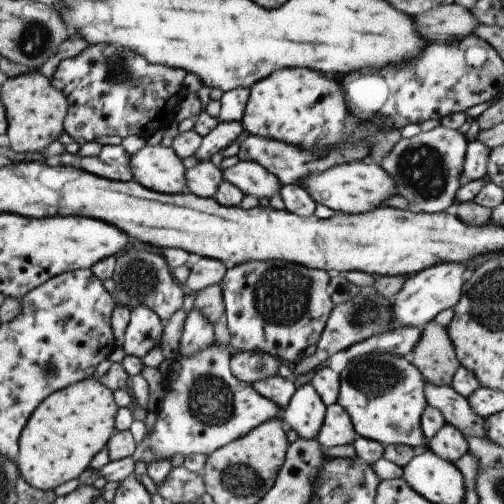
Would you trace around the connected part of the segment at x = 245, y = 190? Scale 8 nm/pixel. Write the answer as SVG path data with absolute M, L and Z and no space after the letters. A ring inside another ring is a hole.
M238 161L221 172L224 180L236 186L243 195L251 194L257 199L269 199L282 189L278 178L253 161Z

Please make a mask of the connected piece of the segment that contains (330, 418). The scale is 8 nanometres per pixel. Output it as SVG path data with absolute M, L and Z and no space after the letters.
M336 402L326 406L323 422L316 439L325 448L349 445L355 436L349 415Z

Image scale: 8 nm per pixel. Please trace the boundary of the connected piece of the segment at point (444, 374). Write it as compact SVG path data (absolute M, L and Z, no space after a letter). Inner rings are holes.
M430 320L421 330L420 339L406 358L421 373L425 382L450 386L460 364L445 329Z

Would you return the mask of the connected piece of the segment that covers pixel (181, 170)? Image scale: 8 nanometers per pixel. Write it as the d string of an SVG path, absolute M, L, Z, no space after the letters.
M149 145L130 156L130 167L135 182L159 193L170 195L185 192L185 167L170 146Z

